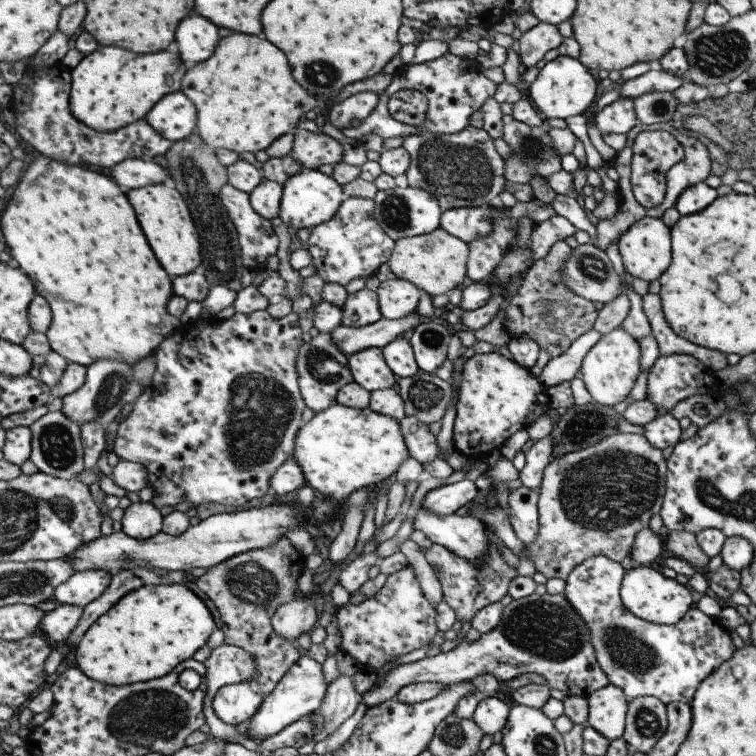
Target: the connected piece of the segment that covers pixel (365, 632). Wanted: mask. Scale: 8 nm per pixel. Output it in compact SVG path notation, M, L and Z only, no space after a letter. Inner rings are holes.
M411 565L391 575L386 586L376 595L365 600L359 605L347 604L338 607L337 614L340 622L340 631L343 638L341 650L354 655L360 666L365 670L375 671L379 674L390 661L399 658L403 654L410 654L414 650L420 650L434 642L438 636L438 610L436 606L426 598L422 584L416 576L416 570Z

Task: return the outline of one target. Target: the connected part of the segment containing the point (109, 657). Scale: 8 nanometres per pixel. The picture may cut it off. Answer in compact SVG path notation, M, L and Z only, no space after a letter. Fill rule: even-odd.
M183 584L144 585L126 595L86 633L76 650L77 664L95 681L117 687L153 681L173 673L183 662L196 658L218 628L208 604Z

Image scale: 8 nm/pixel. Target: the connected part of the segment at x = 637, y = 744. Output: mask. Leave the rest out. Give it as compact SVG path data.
M645 696L630 701L624 734L630 755L649 754L664 736L667 724L667 705L658 698Z

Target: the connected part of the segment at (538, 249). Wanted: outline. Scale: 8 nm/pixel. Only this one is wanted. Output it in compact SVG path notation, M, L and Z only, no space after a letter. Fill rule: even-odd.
M560 214L552 220L539 223L533 234L535 262L548 256L559 242L572 238L576 232L578 232L578 227Z

